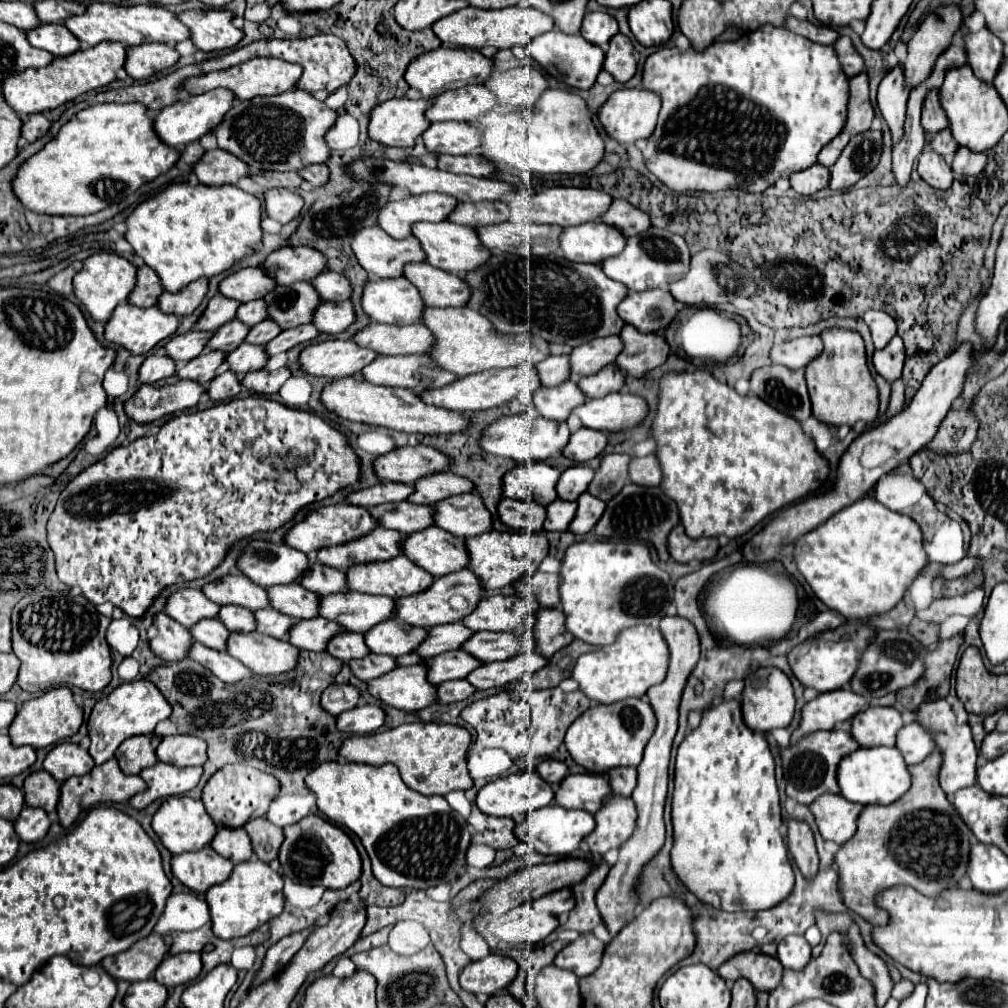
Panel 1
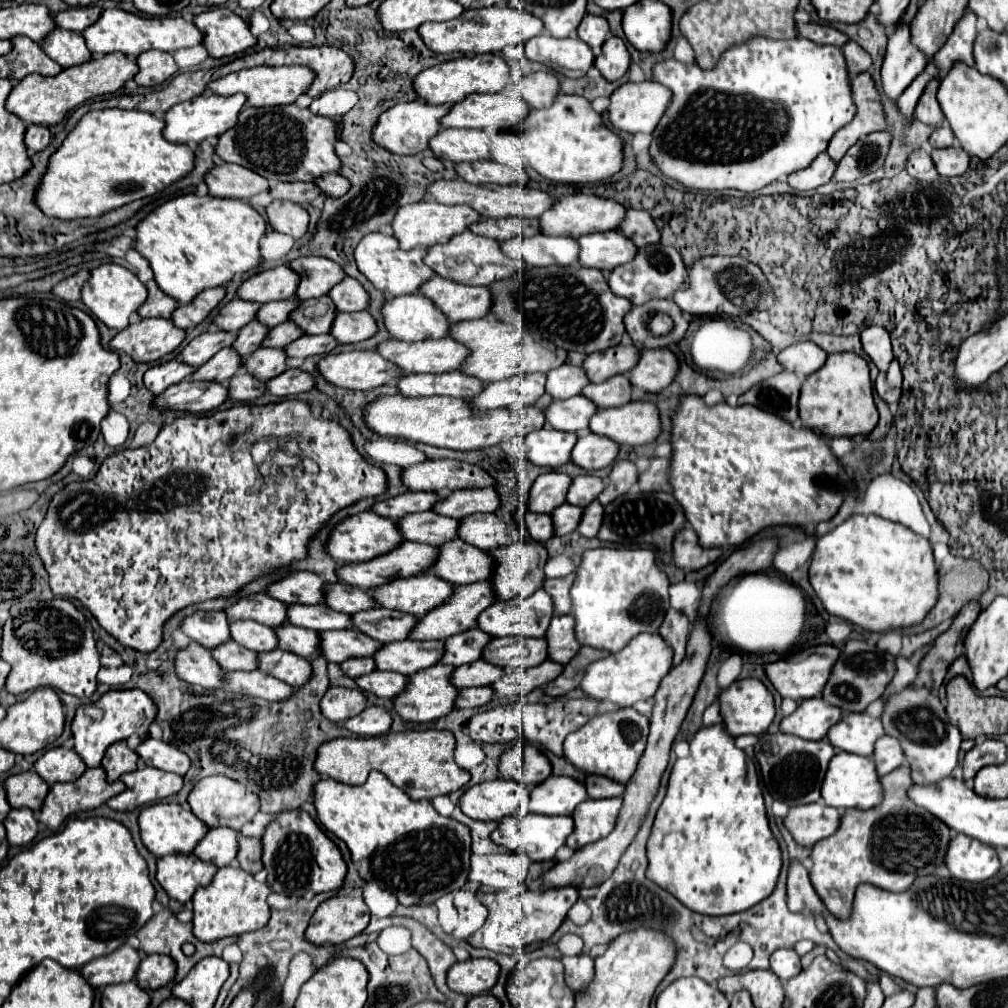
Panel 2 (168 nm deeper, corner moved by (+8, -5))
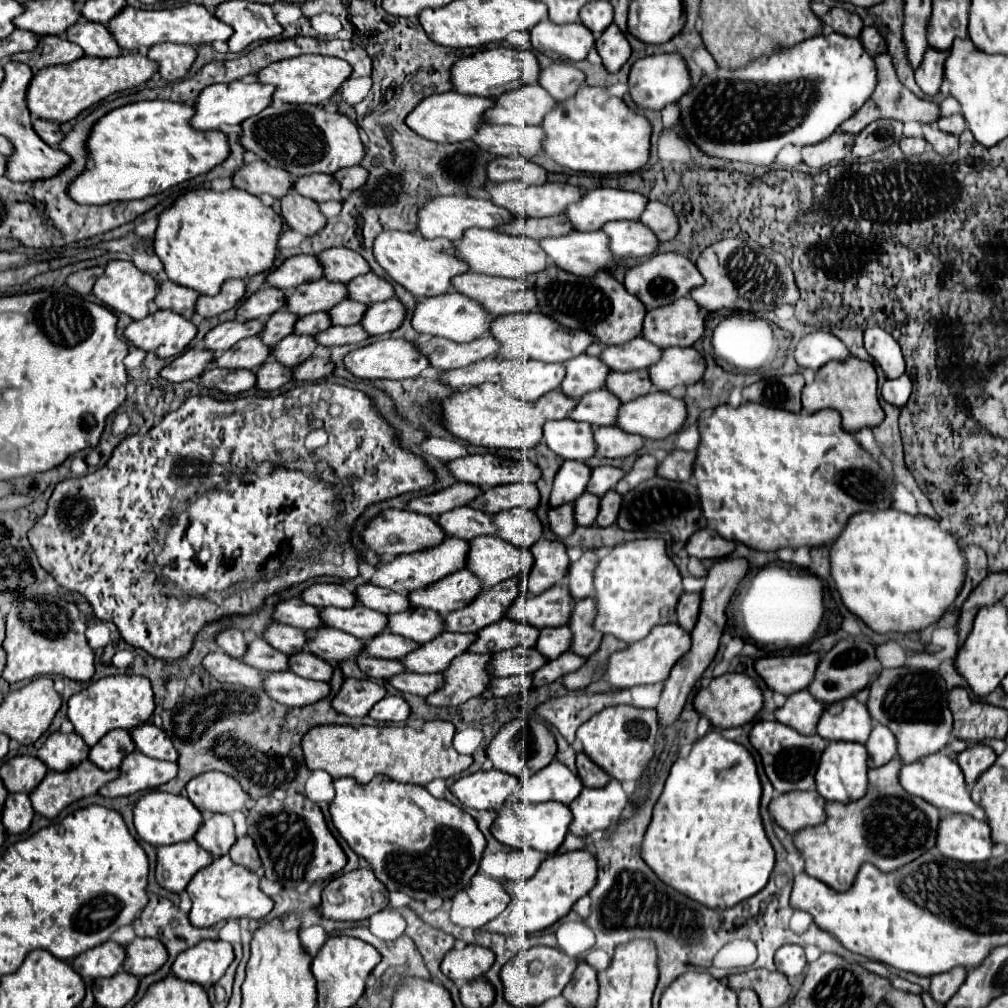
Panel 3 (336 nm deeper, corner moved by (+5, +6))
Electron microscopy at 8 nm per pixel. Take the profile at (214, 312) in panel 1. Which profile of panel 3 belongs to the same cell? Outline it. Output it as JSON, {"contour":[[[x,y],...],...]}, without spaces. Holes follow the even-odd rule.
{"contour":[[[263,286],[259,292],[255,292],[251,298],[247,298],[237,308],[237,318],[241,320],[267,320],[271,314],[285,308],[285,292],[279,288]]]}

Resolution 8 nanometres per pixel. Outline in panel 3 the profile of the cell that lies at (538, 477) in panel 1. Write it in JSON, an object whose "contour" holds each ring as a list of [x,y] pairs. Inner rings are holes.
{"contour":[[[565,460],[555,476],[549,504],[555,508],[567,502],[575,502],[575,498],[579,498],[585,492],[589,478],[591,478],[591,468],[585,462]]]}

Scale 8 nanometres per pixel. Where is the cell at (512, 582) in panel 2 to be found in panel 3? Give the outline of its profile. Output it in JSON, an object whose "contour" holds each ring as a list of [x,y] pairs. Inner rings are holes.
{"contour":[[[539,540],[531,548],[531,552],[535,556],[535,564],[527,576],[527,584],[529,584],[529,592],[537,596],[567,576],[569,556],[565,544],[557,540],[555,542]]]}

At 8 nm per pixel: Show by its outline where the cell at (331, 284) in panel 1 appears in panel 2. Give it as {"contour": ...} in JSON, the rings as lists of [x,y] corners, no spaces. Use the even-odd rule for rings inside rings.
{"contour":[[[344,277],[340,283],[336,283],[328,295],[332,297],[338,311],[352,313],[352,311],[362,311],[368,307],[368,293],[352,277]]]}

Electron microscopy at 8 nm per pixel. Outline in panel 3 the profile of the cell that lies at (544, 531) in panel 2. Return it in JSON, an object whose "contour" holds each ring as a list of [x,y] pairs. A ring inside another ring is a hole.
{"contour":[[[563,504],[559,508],[551,508],[549,510],[549,522],[551,522],[551,530],[559,538],[571,536],[573,530],[577,528],[575,516],[573,516],[573,504]]]}

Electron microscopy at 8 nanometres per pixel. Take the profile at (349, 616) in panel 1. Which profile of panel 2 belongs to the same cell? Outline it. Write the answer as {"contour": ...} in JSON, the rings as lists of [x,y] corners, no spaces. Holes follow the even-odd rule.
{"contour":[[[382,607],[358,611],[358,613],[350,615],[350,619],[352,619],[354,629],[362,631],[364,635],[368,635],[380,643],[408,639],[408,631],[416,623],[414,615],[408,615],[402,611],[392,611],[392,609],[382,609]]]}

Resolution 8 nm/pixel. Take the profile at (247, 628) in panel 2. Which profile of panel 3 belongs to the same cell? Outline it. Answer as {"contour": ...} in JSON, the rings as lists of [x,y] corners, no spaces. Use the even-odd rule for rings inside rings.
{"contour":[[[271,624],[265,630],[265,640],[287,656],[307,650],[307,632],[287,624]]]}

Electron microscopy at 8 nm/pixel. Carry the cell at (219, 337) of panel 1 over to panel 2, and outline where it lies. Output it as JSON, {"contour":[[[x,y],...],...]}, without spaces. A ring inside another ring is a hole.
{"contour":[[[250,321],[248,325],[244,325],[238,331],[238,337],[232,343],[232,349],[238,355],[250,355],[256,347],[260,347],[260,343],[262,343],[262,339],[264,339],[266,333],[268,333],[268,327],[260,325],[258,321]]]}

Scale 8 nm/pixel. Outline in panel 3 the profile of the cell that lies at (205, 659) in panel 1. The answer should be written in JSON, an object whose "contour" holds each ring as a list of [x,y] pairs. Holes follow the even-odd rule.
{"contour":[[[295,672],[265,674],[265,692],[285,706],[309,706],[331,694],[327,682],[315,682],[297,676]]]}

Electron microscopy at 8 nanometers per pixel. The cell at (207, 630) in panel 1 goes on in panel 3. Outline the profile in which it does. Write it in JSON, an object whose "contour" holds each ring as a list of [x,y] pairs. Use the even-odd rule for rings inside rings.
{"contour":[[[257,638],[249,644],[247,656],[243,656],[243,662],[255,666],[261,672],[283,672],[289,670],[289,658],[287,654],[275,650],[267,640]]]}

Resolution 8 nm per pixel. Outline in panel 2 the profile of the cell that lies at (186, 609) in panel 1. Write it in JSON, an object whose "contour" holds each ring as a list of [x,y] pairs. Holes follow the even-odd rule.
{"contour":[[[196,611],[182,621],[180,631],[184,635],[188,635],[192,641],[204,645],[206,649],[216,647],[216,645],[224,643],[226,639],[230,639],[228,619],[222,611],[210,611],[210,613]]]}

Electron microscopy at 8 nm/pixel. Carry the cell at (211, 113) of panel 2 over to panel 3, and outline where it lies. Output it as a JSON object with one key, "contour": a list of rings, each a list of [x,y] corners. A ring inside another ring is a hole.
{"contour":[[[231,82],[231,84],[215,84],[205,88],[195,104],[197,116],[193,116],[193,126],[199,130],[217,130],[221,124],[241,124],[243,120],[257,116],[271,104],[275,88],[261,82]]]}

